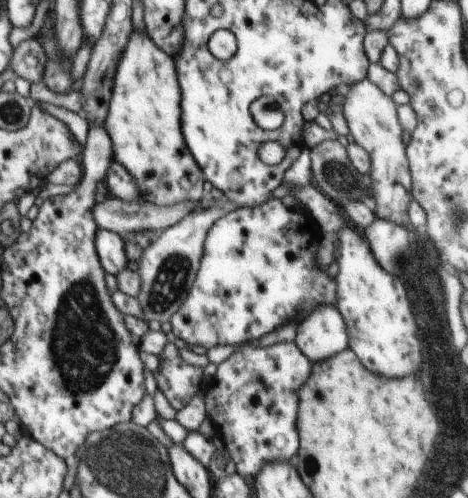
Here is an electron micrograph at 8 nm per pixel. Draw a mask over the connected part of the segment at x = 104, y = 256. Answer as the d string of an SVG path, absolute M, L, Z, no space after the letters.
M100 229L97 232L95 245L106 272L117 275L128 269L129 258L125 251L123 236L114 231Z

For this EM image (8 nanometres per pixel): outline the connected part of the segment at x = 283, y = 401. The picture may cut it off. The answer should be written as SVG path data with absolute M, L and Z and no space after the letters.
M291 341L286 343L278 343L266 348L253 348L247 346L246 344L246 346L244 346L241 350L238 350L235 354L231 355L227 360L217 366L217 372L212 377L209 389L204 391L205 407L208 418L210 418L210 421L212 421L213 425L215 426L216 434L220 435L222 438L224 446L229 452L231 460L235 462L237 473L240 476L243 476L248 480L253 480L265 462L295 460L299 449L299 432L297 429L299 390L311 375L312 365L313 363L310 362L307 356L302 354L302 351L298 348L298 345L295 343L295 341Z

